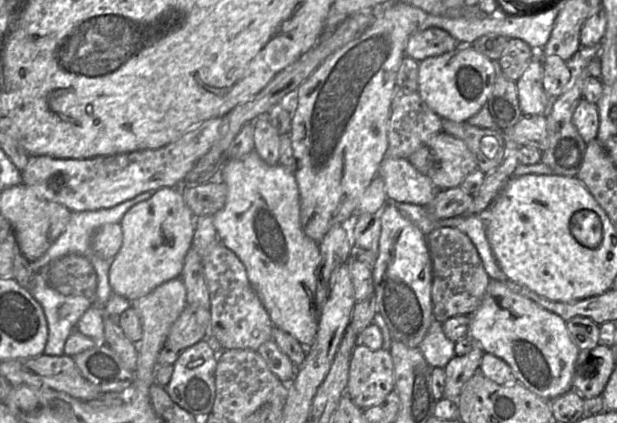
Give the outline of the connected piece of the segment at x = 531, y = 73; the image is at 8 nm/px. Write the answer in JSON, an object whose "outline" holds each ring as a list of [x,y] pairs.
{"outline":[[[538,51],[516,81],[519,106],[523,116],[546,115],[552,99],[546,94],[542,84],[542,57]]]}

